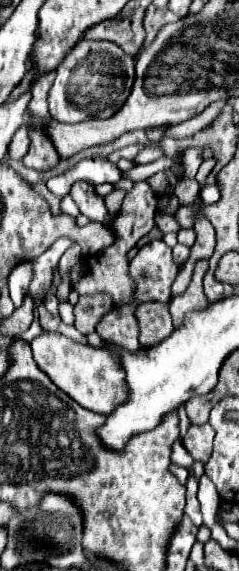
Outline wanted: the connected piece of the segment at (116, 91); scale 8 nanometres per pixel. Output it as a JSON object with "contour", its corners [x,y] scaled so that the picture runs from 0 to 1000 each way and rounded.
{"contour":[[[326,72],[234,121],[234,142],[201,163],[209,201],[259,215],[326,215],[360,208],[452,208],[536,173],[561,145],[569,100],[519,93],[494,79],[410,72]]]}

